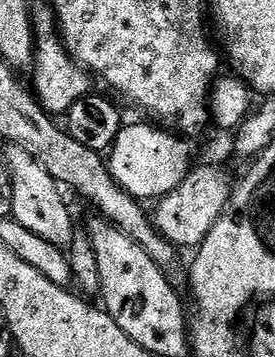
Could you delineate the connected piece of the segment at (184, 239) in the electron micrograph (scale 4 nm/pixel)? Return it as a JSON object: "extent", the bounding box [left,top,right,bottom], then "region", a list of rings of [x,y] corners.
{"extent":[153,166,233,249],"region":[[[192,166],[181,185],[154,204],[153,226],[177,249],[197,249],[209,237],[209,229],[217,225],[233,190],[233,179],[225,171],[222,166]]]}

